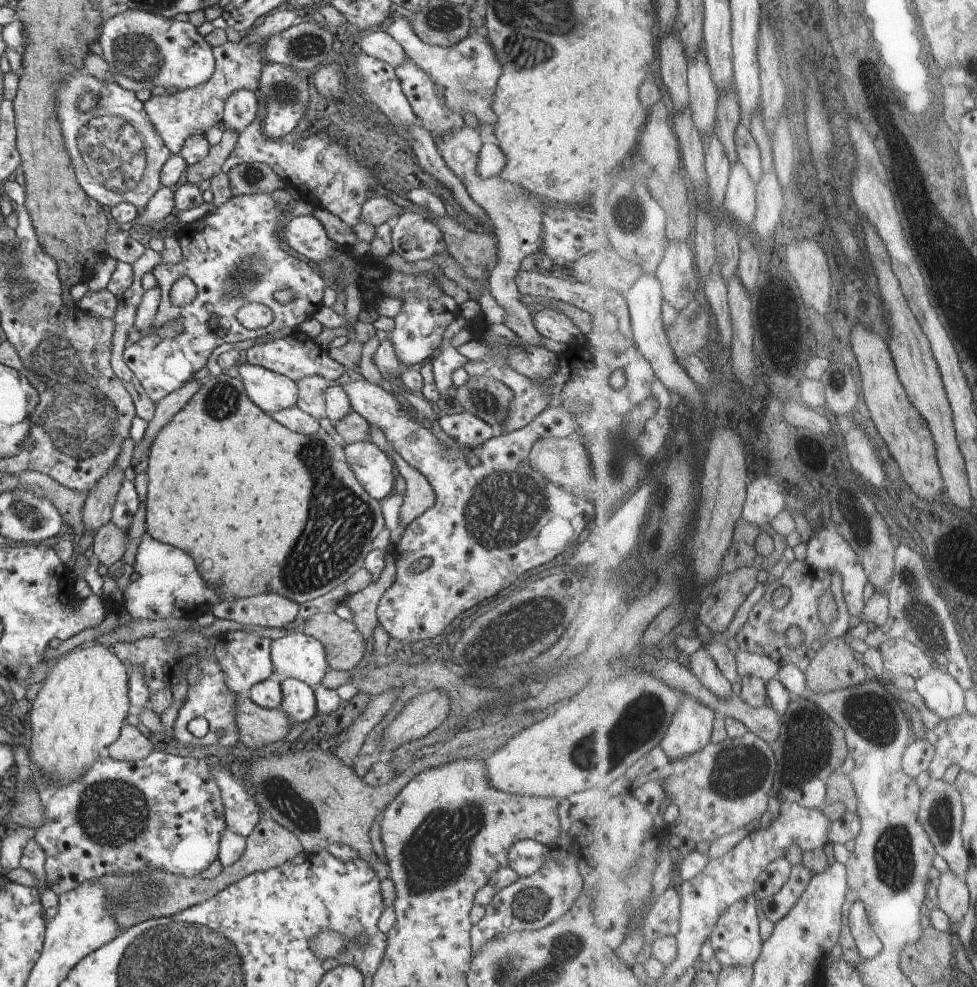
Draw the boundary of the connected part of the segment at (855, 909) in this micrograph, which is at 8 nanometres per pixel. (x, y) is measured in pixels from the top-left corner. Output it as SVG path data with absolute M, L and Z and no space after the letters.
M864 901L856 903L850 908L848 925L852 928L852 934L856 938L856 947L860 948L860 954L864 960L870 960L880 956L885 949L884 939L876 932L870 911Z

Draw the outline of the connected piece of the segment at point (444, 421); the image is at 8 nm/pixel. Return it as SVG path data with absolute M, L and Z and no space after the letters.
M468 411L445 415L438 418L440 428L458 444L474 448L484 444L494 436L493 428L481 418Z

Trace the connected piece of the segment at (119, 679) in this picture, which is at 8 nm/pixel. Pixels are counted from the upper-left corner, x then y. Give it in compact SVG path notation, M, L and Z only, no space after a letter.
M92 643L86 648L72 650L71 652L64 654L60 657L49 669L46 675L46 679L42 681L44 684L40 690L36 700L33 702L33 709L31 710L31 727L32 737L30 742L26 743L27 750L29 752L29 758L34 762L34 769L38 769L42 775L49 777L54 783L54 786L66 786L74 781L77 781L86 774L86 771L100 758L100 750L104 746L109 747L113 742L118 740L121 733L121 728L126 723L126 717L132 712L130 699L128 696L129 691L129 676L125 669L124 663L114 654L109 651L109 648L105 645L98 643Z

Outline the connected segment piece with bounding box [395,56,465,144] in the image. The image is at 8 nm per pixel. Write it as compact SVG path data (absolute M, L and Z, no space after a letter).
M407 56L403 65L395 68L395 73L397 74L404 96L406 96L408 102L411 104L414 114L422 126L431 134L435 144L436 141L449 131L458 130L465 126L462 116L452 112L445 103L444 98L439 96L432 78L412 59Z

